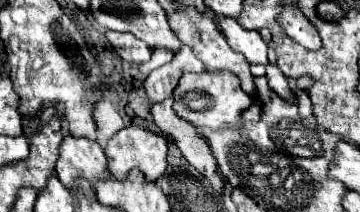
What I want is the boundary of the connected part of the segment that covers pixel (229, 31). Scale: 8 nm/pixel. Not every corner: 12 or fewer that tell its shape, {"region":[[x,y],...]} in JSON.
{"region":[[219,19],[233,51],[249,63],[267,65],[267,45],[257,31],[235,19]]}

